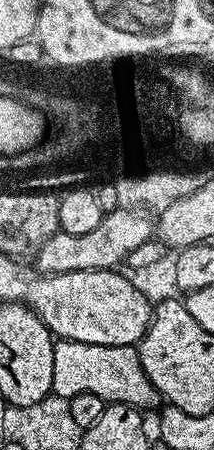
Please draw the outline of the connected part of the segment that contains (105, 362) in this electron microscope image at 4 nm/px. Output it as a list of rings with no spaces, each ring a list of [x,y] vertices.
[[[59,338],[53,349],[52,391],[69,400],[90,393],[103,404],[130,405],[139,411],[157,410],[162,403],[161,393],[148,379],[137,348],[132,345],[92,345]]]

